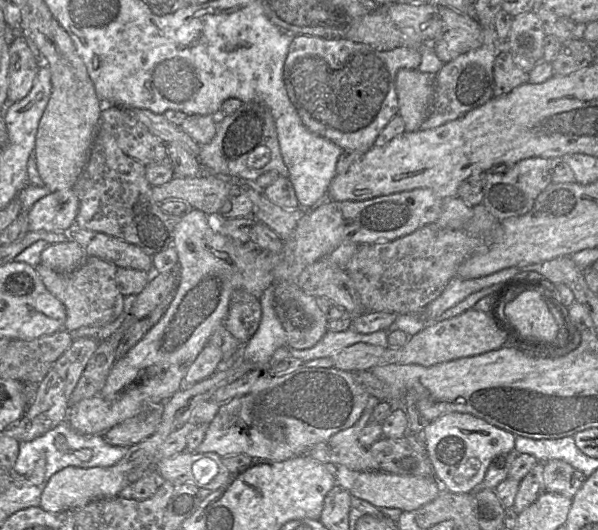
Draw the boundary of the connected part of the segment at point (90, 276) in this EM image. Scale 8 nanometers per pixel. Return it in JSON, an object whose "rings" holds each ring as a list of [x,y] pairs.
{"rings":[[[87,257],[85,262],[71,272],[56,272],[42,264],[35,267],[47,290],[65,307],[63,329],[71,332],[81,327],[100,326],[115,321],[123,311],[124,296],[117,288],[117,266],[99,257]]]}

